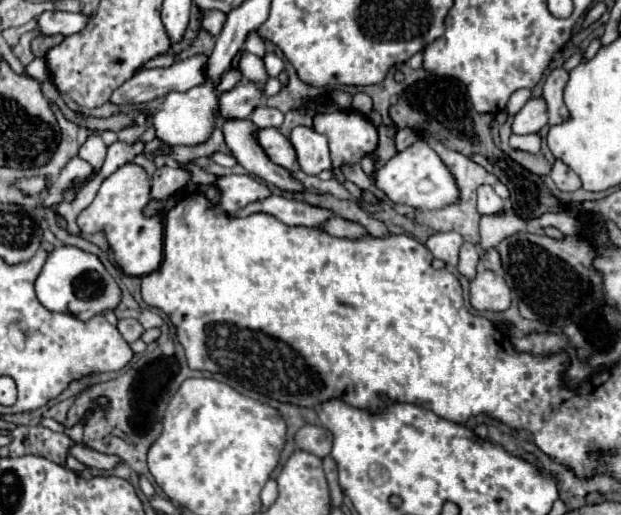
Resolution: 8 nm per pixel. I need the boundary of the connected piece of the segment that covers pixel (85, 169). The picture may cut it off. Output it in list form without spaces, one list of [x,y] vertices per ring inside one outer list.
[[[73,158],[73,160],[69,160],[69,164],[63,168],[63,172],[61,172],[61,176],[55,180],[55,184],[51,186],[51,198],[49,200],[45,200],[45,206],[53,206],[53,202],[59,202],[59,196],[57,196],[57,192],[59,192],[59,188],[67,188],[71,182],[73,182],[73,178],[87,178],[91,174],[91,166],[87,164],[87,162],[83,162],[83,160],[79,160],[79,158]]]

